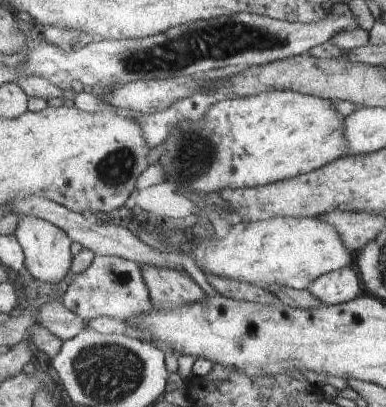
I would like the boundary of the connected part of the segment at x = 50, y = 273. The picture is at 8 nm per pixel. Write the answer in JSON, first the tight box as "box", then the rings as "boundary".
{"box":[16,215,75,287],"boundary":[[[33,215],[25,216],[18,226],[16,232],[18,242],[22,246],[25,255],[25,267],[30,276],[38,280],[40,283],[49,283],[53,287],[64,279],[69,272],[75,258],[70,250],[73,240],[66,234],[62,228],[54,226],[52,222],[44,220]]]}

